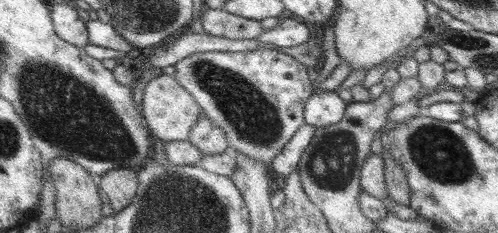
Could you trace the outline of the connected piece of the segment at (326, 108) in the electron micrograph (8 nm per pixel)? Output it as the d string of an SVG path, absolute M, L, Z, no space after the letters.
M317 91L305 103L305 123L316 128L334 125L342 119L346 106L336 91Z

